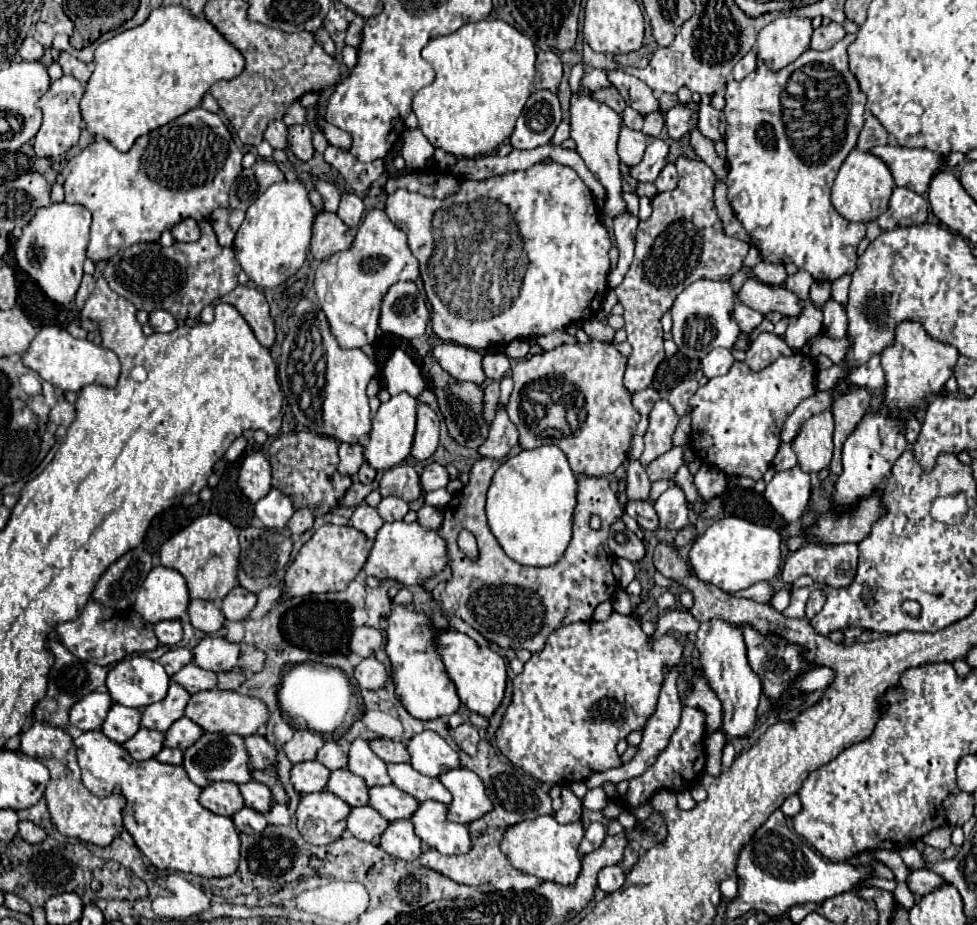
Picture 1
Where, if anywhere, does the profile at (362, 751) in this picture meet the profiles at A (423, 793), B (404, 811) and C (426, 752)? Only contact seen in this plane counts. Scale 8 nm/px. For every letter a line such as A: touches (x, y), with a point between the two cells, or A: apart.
A: touches (388, 773)
B: touches (379, 785)
C: apart

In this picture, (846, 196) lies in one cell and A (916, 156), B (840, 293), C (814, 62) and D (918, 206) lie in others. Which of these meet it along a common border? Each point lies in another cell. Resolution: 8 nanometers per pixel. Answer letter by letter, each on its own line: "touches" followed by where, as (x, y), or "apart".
A: touches (886, 166)
B: apart
C: touches (830, 194)
D: touches (887, 205)

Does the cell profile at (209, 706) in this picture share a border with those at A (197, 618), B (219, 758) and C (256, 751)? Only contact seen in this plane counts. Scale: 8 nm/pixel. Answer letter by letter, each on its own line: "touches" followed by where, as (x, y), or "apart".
A: apart
B: touches (224, 733)
C: touches (252, 734)

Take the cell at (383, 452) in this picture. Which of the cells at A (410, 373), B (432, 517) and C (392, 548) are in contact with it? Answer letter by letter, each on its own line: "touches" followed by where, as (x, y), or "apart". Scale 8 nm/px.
A: touches (406, 393)
B: apart
C: apart

